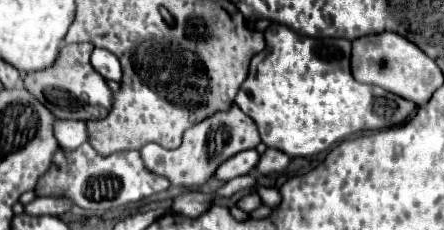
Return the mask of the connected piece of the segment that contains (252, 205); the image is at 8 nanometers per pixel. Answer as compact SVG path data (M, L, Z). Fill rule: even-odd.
M251 193L251 195L245 195L245 197L241 197L239 201L237 201L237 207L239 209L243 209L245 213L251 213L253 209L257 209L261 205L261 201L259 201L259 195L257 193Z

